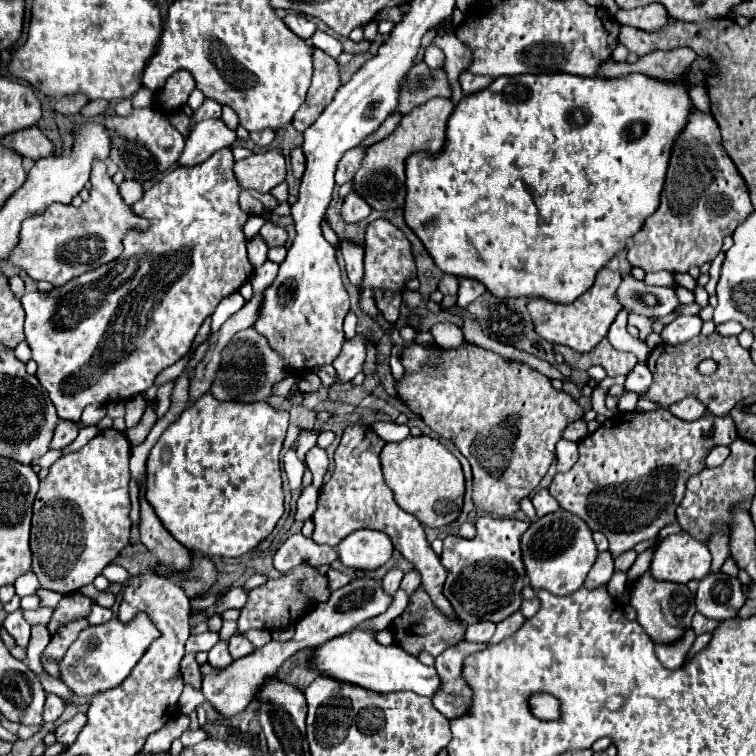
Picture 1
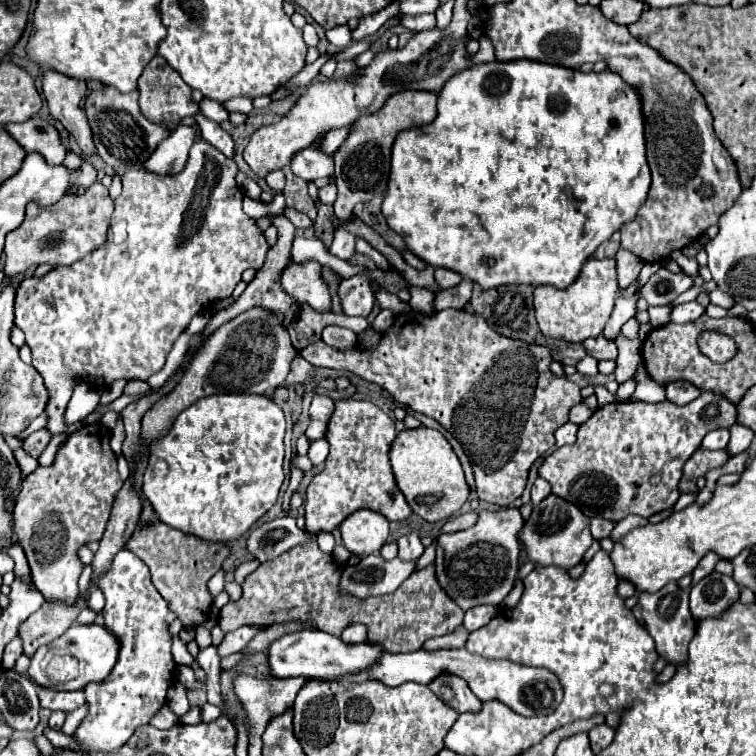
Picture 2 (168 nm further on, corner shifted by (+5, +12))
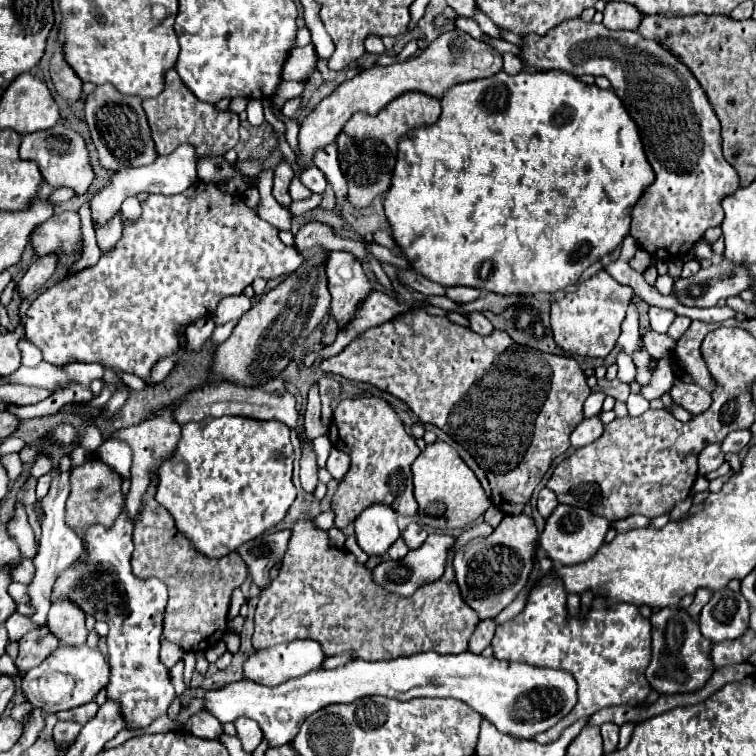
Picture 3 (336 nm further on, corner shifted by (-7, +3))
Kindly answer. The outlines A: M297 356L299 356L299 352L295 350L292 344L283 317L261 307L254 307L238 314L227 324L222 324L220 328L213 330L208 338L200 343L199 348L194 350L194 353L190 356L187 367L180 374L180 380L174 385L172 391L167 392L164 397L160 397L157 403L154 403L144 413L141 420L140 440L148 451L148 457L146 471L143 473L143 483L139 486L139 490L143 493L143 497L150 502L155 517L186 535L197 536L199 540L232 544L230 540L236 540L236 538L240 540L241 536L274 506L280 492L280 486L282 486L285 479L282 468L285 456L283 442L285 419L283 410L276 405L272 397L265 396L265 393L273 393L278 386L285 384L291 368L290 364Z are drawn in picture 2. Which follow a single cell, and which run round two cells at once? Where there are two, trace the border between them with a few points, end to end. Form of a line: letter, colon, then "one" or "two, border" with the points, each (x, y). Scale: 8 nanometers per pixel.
A: two, border (264, 395), (258, 393), (215, 393), (200, 397), (175, 418), (167, 432), (148, 450)

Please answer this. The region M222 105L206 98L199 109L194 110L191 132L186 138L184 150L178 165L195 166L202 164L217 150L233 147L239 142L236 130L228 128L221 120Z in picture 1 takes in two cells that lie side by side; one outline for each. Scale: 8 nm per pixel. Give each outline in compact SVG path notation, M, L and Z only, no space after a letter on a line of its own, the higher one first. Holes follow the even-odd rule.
M206 98L199 109L194 110L191 119L191 126L195 127L195 124L202 122L205 119L221 118L222 105L218 104L215 100Z
M222 118L205 119L192 127L186 138L184 150L178 165L202 164L217 150L233 147L239 142L236 130L228 128Z

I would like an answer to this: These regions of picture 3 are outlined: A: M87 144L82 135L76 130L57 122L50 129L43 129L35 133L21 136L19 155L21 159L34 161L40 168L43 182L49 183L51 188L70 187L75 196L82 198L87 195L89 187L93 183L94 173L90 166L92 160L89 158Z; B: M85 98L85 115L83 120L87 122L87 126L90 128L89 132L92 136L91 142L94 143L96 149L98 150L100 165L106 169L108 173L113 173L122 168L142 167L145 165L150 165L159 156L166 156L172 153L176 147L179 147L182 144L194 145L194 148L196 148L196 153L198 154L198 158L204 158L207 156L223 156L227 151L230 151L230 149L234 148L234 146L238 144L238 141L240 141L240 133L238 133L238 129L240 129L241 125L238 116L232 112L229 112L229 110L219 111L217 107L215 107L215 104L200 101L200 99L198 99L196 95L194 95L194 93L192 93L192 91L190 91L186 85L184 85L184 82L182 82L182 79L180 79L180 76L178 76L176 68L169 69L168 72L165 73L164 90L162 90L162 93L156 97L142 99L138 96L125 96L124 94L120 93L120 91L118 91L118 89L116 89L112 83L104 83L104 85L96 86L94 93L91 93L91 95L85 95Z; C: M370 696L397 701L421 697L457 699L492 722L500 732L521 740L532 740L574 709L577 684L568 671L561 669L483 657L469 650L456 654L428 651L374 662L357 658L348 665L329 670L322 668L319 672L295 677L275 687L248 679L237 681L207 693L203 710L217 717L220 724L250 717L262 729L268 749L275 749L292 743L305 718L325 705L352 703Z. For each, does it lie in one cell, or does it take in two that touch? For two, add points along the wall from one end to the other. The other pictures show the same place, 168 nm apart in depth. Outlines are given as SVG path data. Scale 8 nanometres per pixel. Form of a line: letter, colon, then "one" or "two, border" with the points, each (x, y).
A: one
B: two, border (143, 99), (141, 104), (151, 131), (151, 139), (159, 155)
C: one

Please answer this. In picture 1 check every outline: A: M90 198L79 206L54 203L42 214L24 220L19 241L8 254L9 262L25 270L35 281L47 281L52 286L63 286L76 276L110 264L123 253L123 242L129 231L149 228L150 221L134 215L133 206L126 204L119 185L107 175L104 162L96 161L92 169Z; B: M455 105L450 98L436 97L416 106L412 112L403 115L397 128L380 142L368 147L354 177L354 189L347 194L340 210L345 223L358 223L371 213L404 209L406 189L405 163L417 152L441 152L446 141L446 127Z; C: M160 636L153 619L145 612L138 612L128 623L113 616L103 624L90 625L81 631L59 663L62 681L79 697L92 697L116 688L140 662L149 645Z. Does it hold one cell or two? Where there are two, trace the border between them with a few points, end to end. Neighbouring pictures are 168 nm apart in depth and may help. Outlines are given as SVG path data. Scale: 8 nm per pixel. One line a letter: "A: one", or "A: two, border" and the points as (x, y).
A: one
B: two, border (354, 189), (362, 198), (372, 208)
C: one

